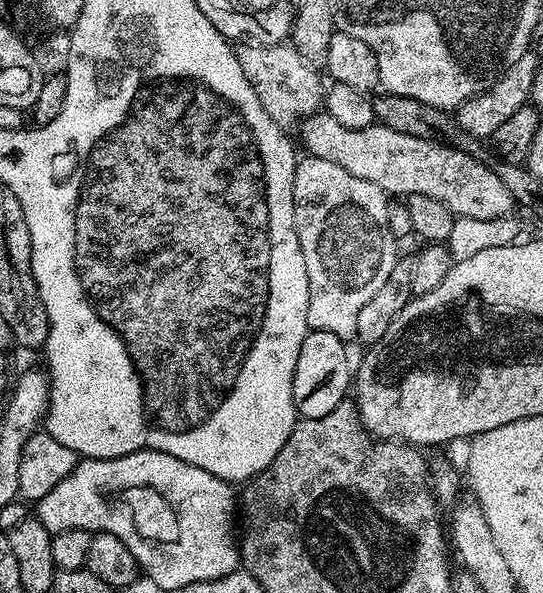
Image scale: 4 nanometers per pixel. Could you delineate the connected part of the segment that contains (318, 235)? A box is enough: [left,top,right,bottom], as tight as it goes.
[293,155,399,338]

